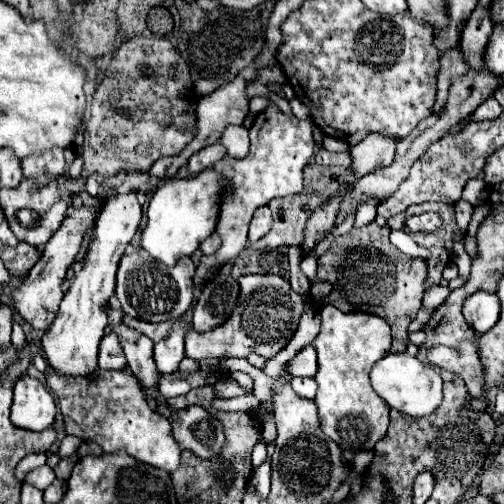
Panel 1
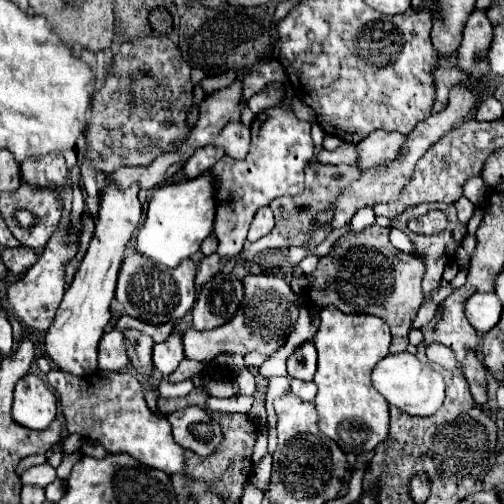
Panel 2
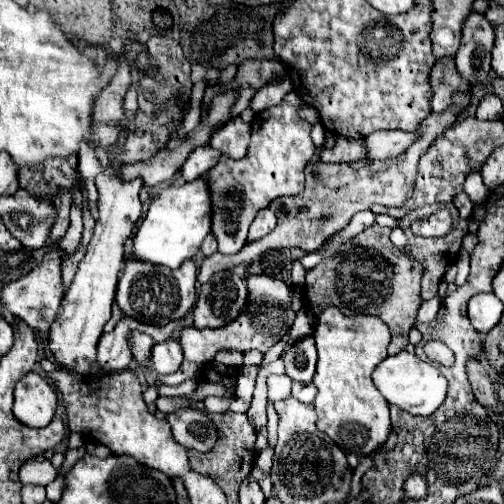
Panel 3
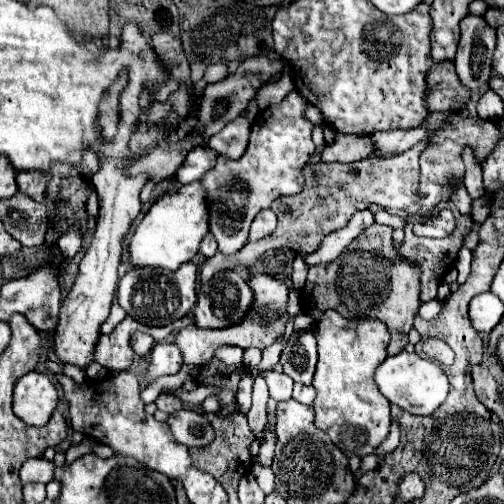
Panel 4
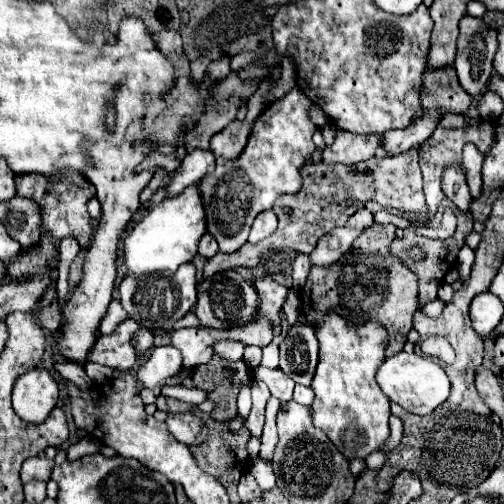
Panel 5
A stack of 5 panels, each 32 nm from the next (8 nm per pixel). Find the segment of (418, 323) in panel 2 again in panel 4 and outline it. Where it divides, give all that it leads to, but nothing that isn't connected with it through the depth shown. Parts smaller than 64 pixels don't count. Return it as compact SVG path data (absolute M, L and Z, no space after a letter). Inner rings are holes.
M434 298L434 300L424 302L424 304L420 306L418 314L420 314L420 318L422 318L422 320L432 320L432 318L436 318L436 316L438 316L440 308L442 308L442 302L440 302L438 298Z

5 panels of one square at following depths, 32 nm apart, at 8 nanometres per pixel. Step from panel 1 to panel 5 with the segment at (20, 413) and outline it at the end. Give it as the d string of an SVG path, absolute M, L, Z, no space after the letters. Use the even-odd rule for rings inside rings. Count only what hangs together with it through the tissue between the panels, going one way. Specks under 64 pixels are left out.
M34 368L24 376L20 376L14 384L14 390L12 390L14 412L28 424L42 424L50 416L50 412L56 408L56 402L58 402L58 384L48 370Z

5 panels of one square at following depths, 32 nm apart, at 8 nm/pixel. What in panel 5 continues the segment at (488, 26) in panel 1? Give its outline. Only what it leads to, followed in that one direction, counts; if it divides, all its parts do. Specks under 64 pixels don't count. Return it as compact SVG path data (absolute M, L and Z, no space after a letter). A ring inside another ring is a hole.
M464 16L460 20L460 38L454 68L458 72L460 84L468 94L478 96L486 88L492 74L496 48L496 30L488 28L482 18Z

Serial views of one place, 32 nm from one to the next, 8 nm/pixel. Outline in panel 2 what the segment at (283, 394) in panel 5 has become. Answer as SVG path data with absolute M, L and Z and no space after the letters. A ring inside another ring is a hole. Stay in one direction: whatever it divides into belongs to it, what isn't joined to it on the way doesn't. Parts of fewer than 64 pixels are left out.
M272 378L272 384L270 384L270 388L268 388L268 404L270 404L276 396L282 396L288 388L290 388L290 380L288 380L288 378Z

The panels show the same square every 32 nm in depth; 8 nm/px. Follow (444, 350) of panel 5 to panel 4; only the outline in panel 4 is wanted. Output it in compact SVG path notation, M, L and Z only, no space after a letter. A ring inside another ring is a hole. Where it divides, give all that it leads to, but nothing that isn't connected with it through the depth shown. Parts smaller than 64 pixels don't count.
M430 338L424 342L424 354L432 360L438 360L444 366L452 364L452 350L446 346L443 340Z

